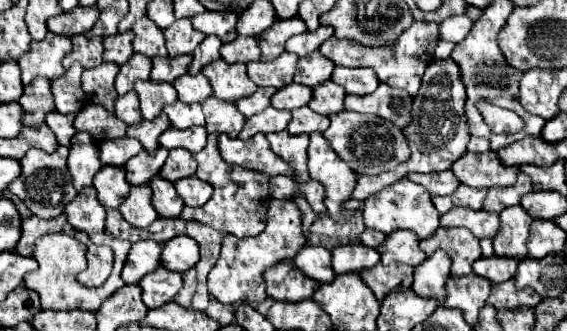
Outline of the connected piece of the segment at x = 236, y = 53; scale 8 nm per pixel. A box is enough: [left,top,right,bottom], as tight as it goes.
[221,36,261,64]

